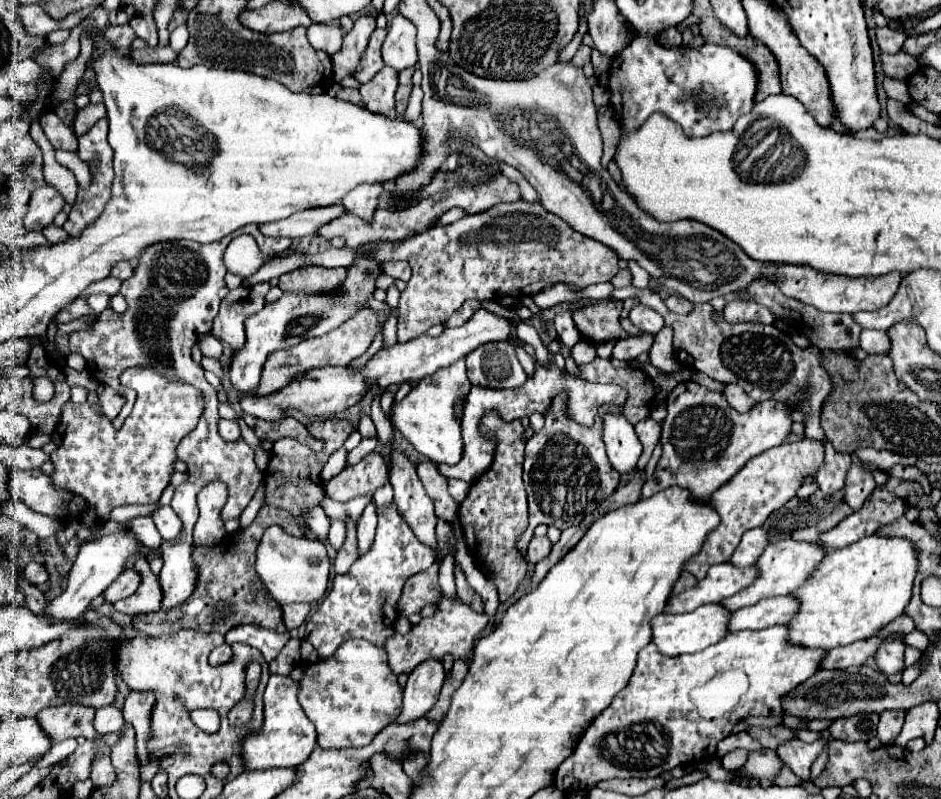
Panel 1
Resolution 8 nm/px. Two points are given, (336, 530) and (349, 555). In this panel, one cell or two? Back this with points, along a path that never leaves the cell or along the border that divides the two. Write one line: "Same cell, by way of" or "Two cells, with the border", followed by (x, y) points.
Two cells, with the border (338, 552), (345, 546), (344, 542), (346, 541), (346, 526), (344, 523)

